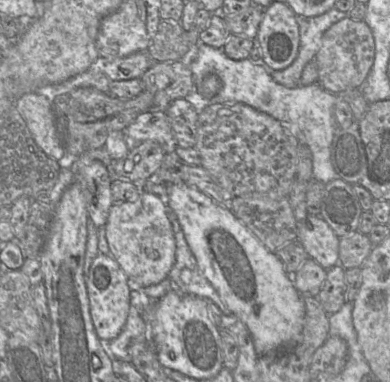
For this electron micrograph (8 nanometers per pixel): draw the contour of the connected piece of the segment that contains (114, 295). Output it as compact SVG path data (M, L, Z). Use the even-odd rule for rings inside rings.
M99 253L90 267L86 288L97 336L101 341L108 342L119 335L127 321L131 291L129 278L112 256Z

